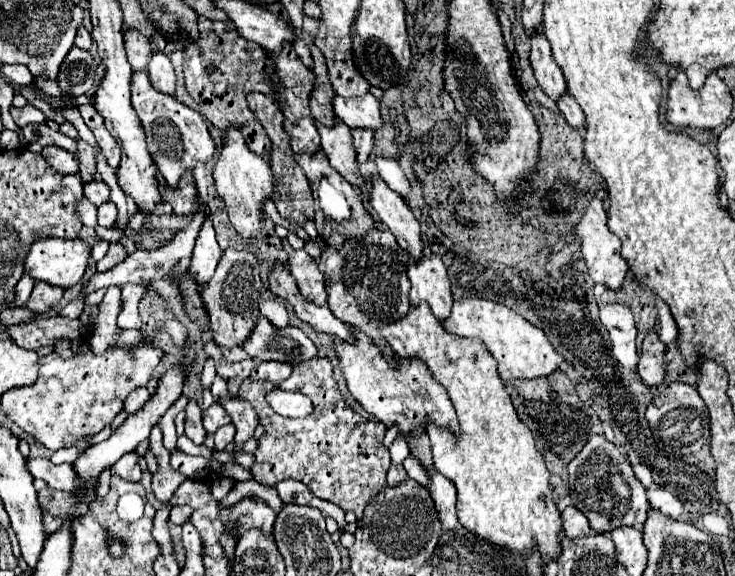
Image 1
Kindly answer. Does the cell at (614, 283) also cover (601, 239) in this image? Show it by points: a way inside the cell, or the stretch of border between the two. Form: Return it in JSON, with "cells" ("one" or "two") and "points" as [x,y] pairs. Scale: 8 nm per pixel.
{"cells":"one","points":[[603,262]]}

